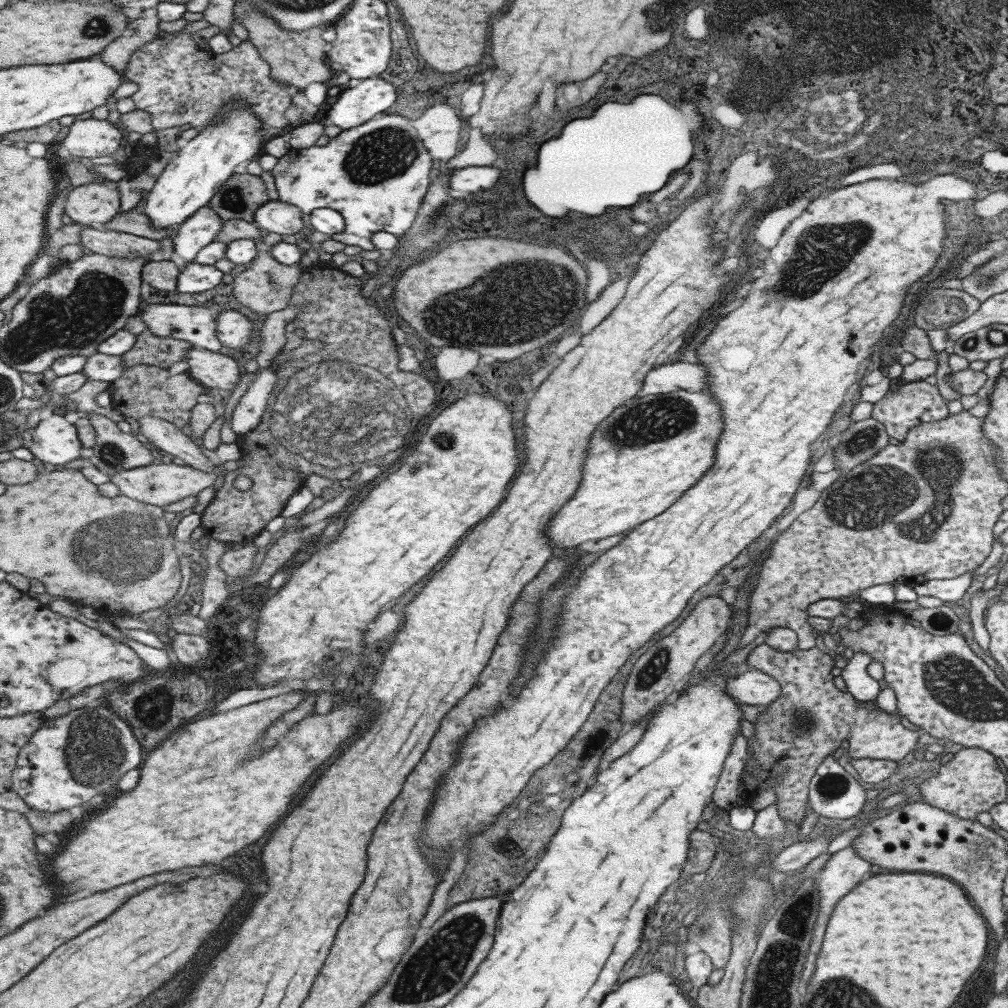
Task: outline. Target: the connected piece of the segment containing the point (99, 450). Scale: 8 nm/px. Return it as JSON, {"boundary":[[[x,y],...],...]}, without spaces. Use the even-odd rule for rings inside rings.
{"boundary":[[[95,411],[88,413],[88,419],[97,433],[97,442],[89,460],[101,473],[113,476],[122,470],[152,464],[153,453],[151,454],[150,446],[121,432],[117,422]]]}

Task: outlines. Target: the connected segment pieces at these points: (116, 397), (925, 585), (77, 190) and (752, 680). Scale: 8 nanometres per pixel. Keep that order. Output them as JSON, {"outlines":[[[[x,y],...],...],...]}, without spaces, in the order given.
{"outlines":[[[[137,364],[128,369],[123,376],[111,383],[111,405],[123,416],[130,416],[135,420],[153,415],[171,421],[181,429],[183,426],[189,426],[191,410],[199,404],[197,396],[211,393],[187,372],[175,375],[155,364]]],[[[972,571],[964,572],[952,579],[931,579],[913,586],[916,597],[931,596],[940,601],[955,603],[966,592],[972,580]]],[[[102,182],[75,187],[66,200],[68,221],[91,227],[111,222],[119,208],[121,208],[119,189]]],[[[748,671],[732,677],[724,688],[736,702],[760,707],[779,696],[779,691],[778,682],[761,671]]]]}

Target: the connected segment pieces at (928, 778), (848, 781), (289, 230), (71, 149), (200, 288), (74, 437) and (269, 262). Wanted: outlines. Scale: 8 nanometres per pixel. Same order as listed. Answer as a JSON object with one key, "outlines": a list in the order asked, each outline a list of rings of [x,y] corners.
{"outlines":[[[[974,746],[958,750],[947,763],[939,765],[931,774],[925,775],[923,781],[921,785],[918,785],[917,790],[921,793],[921,802],[967,820],[976,820],[977,812],[988,811],[991,806],[1006,801],[1007,784],[1005,783],[1005,776],[995,762],[995,757]]],[[[830,754],[810,778],[807,801],[818,816],[853,821],[868,800],[865,789]]],[[[271,201],[257,210],[254,220],[268,232],[293,235],[307,226],[301,208],[282,201]]],[[[77,120],[70,126],[68,135],[60,142],[73,158],[111,156],[119,150],[123,133],[119,126],[107,120]]],[[[193,262],[182,269],[178,278],[177,291],[189,292],[189,294],[205,292],[219,286],[223,282],[223,276],[225,273],[217,270],[214,265]]],[[[51,414],[48,419],[39,420],[33,428],[32,442],[29,450],[38,463],[48,462],[57,467],[67,467],[67,463],[76,458],[81,458],[82,442],[78,437],[78,428],[75,424],[70,424],[59,414]]],[[[264,247],[259,249],[256,259],[234,278],[233,294],[239,303],[256,312],[259,318],[263,318],[290,305],[296,284],[300,281],[304,270],[298,264],[289,266],[279,262]]]]}

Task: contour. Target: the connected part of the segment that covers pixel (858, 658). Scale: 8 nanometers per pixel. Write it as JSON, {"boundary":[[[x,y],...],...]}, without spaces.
{"boundary":[[[855,652],[846,664],[839,668],[847,692],[856,701],[872,701],[879,692],[877,681],[867,675],[866,666],[871,657],[866,652]]]}

